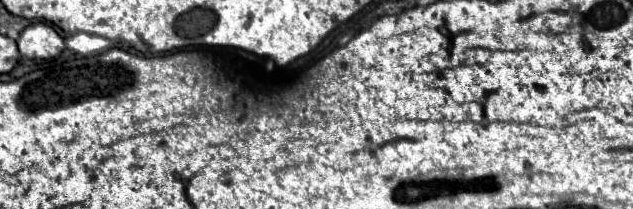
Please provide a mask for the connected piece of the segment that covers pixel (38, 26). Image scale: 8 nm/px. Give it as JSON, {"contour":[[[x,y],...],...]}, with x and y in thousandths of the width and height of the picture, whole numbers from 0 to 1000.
{"contour":[[[68,105],[46,115],[33,153],[27,220],[30,220],[30,249],[49,287],[77,287],[93,268],[103,239],[100,182],[87,153],[84,124]]]}

